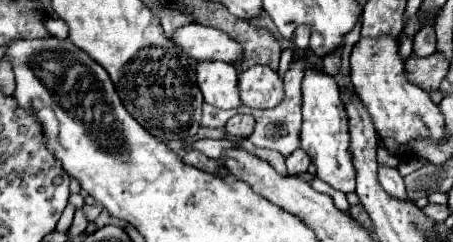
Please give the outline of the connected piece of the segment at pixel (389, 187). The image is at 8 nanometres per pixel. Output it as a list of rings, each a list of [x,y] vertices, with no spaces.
[[[379,164],[379,184],[395,198],[407,200],[407,192],[405,192],[405,184],[403,178],[399,174],[397,168],[389,168],[385,164]]]

